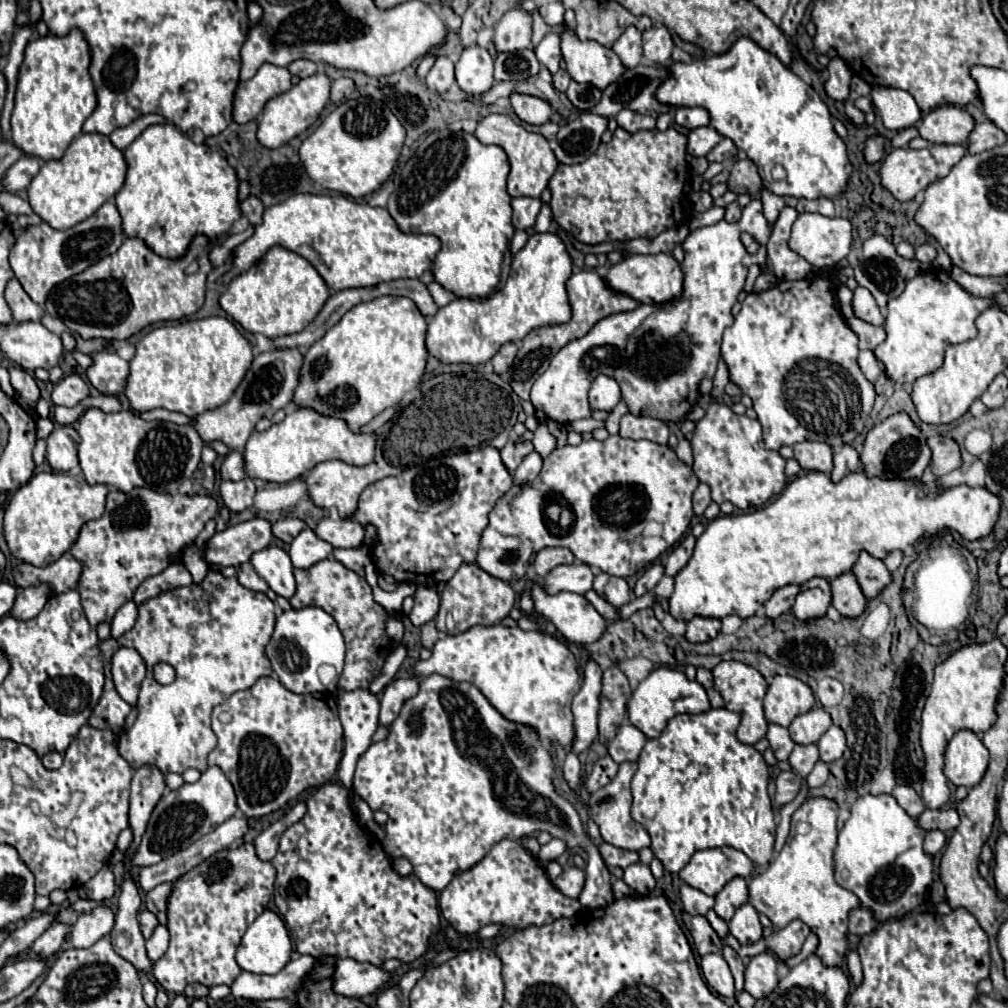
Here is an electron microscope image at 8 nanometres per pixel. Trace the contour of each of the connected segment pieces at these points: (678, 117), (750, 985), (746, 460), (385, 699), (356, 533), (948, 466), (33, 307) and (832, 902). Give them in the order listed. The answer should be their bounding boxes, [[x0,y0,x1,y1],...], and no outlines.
[[675,107,709,129],[745,953,779,999],[693,403,787,511],[379,677,419,725],[315,517,365,549],[927,435,963,477],[5,277,43,321],[749,797,859,967]]

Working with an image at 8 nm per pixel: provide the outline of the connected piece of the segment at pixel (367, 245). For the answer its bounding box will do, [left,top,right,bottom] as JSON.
[221,193,441,291]

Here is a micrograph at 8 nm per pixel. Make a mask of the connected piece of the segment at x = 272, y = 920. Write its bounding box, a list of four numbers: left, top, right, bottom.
[237,911,293,975]

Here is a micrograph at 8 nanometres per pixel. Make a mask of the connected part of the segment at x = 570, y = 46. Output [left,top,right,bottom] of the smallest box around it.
[561,31,625,91]

